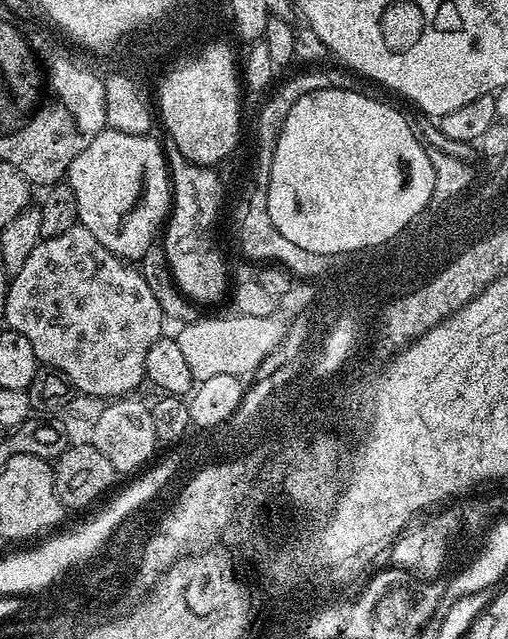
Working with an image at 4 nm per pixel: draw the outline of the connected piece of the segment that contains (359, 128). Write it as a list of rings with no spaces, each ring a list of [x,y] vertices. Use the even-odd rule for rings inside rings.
[[[338,87],[337,89],[321,89],[301,97],[289,110],[289,115],[281,125],[280,135],[276,139],[272,169],[268,174],[269,217],[273,217],[273,225],[277,225],[277,230],[287,240],[293,241],[293,245],[297,245],[309,253],[338,257],[338,255],[351,253],[355,247],[363,247],[363,243],[379,243],[379,239],[387,239],[387,235],[399,231],[399,227],[405,229],[413,217],[425,209],[430,201],[430,195],[433,193],[433,165],[426,156],[426,146],[423,143],[419,144],[419,139],[415,136],[414,129],[407,124],[406,117],[397,108],[390,107],[389,104],[382,103],[379,99],[370,99],[369,96],[362,95],[361,91],[359,89],[346,91]]]

